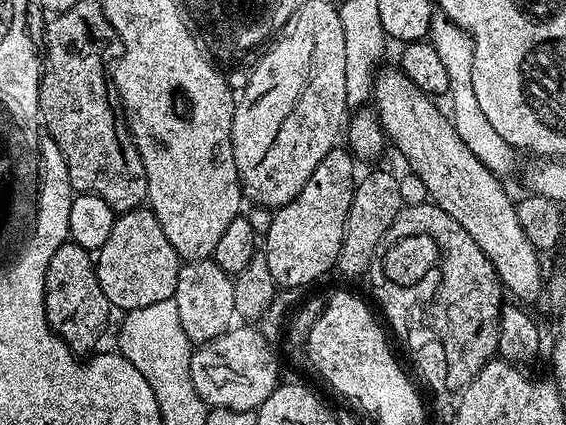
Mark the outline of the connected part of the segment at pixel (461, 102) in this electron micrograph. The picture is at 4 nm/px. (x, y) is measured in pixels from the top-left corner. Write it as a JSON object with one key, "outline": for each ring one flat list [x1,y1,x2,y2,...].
{"outline":[[436,16,430,25,428,40,436,48,436,53,440,55,440,61,444,63,444,69,448,71,448,80,450,81,448,110,452,115,456,132,460,132,460,140,464,140,464,144,468,144,472,156,476,156,476,160,480,160,480,164,487,166,493,174,507,176,506,174,512,173,519,155,514,147,508,144,508,140,504,140,504,136,496,136,496,128,492,128,492,124,488,124,488,120,480,108,480,103,476,100,476,92,472,88,474,42,470,38,470,33,461,30,452,19]]}

